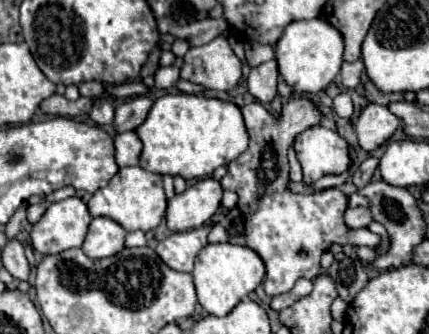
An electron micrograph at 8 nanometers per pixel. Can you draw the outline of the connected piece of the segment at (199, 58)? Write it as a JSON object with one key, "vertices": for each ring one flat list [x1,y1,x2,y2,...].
{"vertices":[[218,35,206,45,190,47,184,55,180,79,204,85,206,89,228,91,242,77,242,63,230,49,224,35]]}

